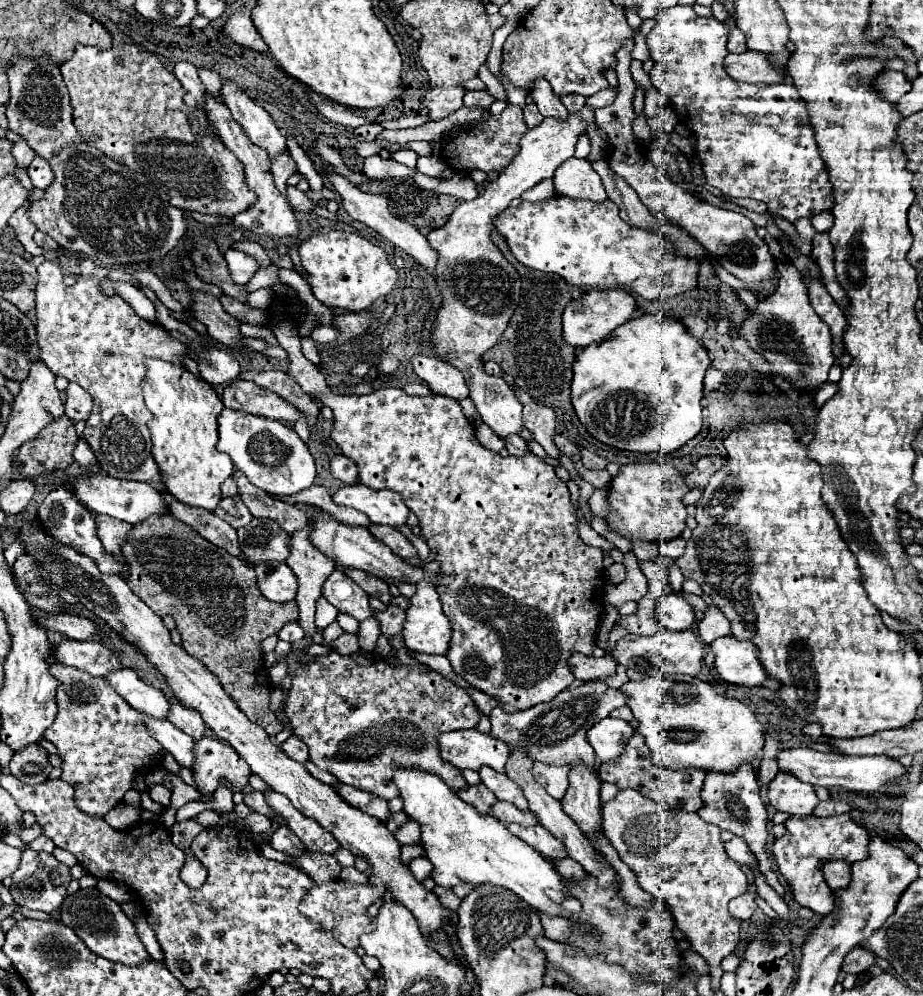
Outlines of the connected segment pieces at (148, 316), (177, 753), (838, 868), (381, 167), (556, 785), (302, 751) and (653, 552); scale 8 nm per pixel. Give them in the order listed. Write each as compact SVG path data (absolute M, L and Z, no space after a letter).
M110 281L110 283L114 283L114 287L118 289L118 295L136 311L136 315L140 315L142 319L146 319L150 323L156 321L154 305L152 305L152 301L140 289L136 289L130 283L116 283L116 281Z
M144 715L148 733L168 751L172 757L186 769L194 767L194 739L174 727L170 721L158 721L154 717Z
M830 861L822 867L824 879L830 885L832 891L836 889L846 889L850 883L850 865L844 861Z
M372 155L372 157L364 159L364 169L362 171L372 179L384 179L384 177L410 177L416 169L404 167L404 165L394 163L390 159L384 161L378 155Z
M534 763L534 777L540 785L544 785L546 793L552 795L554 799L562 799L568 789L568 765L544 765L544 763Z
M290 735L282 745L280 745L280 749L290 757L290 759L294 759L294 761L298 761L298 763L308 763L308 747L302 743L302 739L298 739L296 735Z
M636 540L631 542L632 551L638 560L650 560L659 554L659 544Z

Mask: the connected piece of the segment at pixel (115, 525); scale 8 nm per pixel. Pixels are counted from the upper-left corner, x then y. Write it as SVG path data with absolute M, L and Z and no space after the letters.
M92 513L92 515L96 517L96 523L98 523L98 539L102 541L102 545L106 547L108 553L112 553L116 559L122 561L120 545L122 545L122 541L126 541L126 535L132 529L132 525L118 521L114 517L108 517L108 515L96 515L96 513Z

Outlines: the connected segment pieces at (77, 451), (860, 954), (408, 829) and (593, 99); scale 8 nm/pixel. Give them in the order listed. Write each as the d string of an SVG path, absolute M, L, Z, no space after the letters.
M80 439L78 445L74 447L74 459L76 459L76 463L80 463L84 469L90 469L90 465L96 463L96 457L94 457L90 445L86 443L86 439Z
M854 947L854 949L846 955L840 971L842 971L842 973L854 973L854 975L858 975L858 973L866 971L872 963L874 963L874 955L870 955L868 949Z
M406 821L398 831L396 839L400 845L418 845L420 843L420 827L414 821Z
M606 87L606 89L602 89L602 91L594 93L594 95L590 95L590 97L586 99L586 105L594 107L594 109L608 107L608 105L614 101L614 97L616 97L616 89L610 89L610 87Z

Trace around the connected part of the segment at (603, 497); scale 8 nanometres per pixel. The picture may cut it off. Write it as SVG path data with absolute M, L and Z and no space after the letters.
M596 489L594 491L594 495L592 495L592 499L590 499L590 507L592 507L592 511L598 515L598 517L602 517L602 519L606 519L606 507L608 505L608 491L606 489Z

